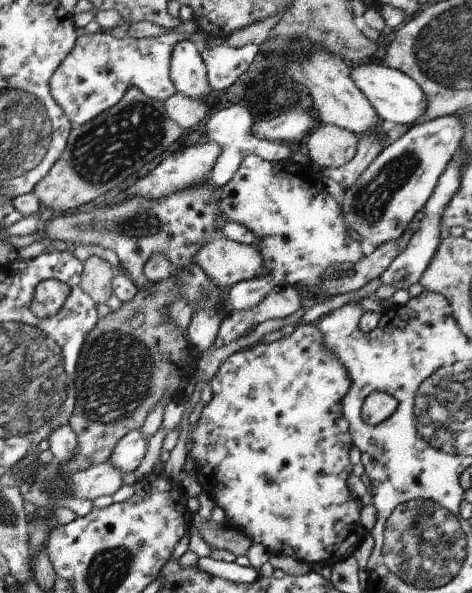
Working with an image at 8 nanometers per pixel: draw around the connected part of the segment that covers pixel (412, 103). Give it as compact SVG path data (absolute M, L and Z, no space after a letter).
M360 64L351 67L351 77L388 126L416 121L423 114L426 98L423 89L404 72L385 64Z

